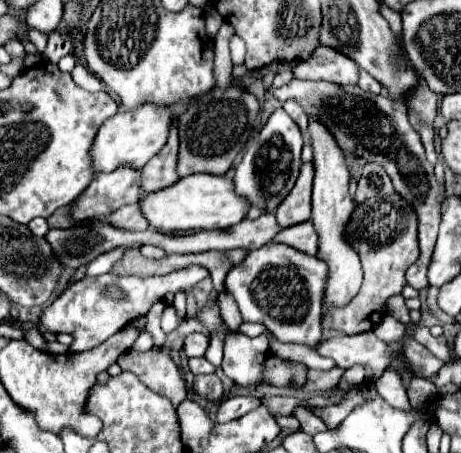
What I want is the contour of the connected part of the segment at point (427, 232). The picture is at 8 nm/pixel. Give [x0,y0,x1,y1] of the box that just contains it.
[271,78,441,290]

